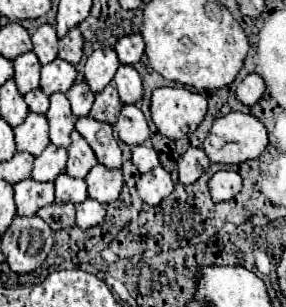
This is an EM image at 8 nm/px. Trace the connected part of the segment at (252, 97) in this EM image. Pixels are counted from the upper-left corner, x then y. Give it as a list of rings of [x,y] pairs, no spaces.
[[[248,75],[236,89],[236,97],[238,101],[242,101],[244,105],[252,107],[262,95],[264,95],[264,89],[266,89],[266,83],[260,75]]]

